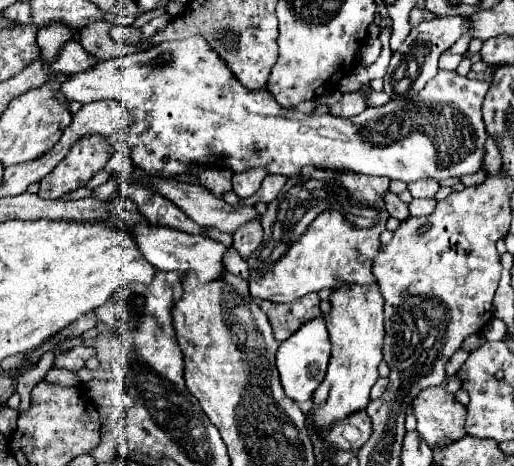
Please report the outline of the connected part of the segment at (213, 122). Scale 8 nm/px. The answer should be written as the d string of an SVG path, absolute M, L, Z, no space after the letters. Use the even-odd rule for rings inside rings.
M191 36L191 38L185 38L185 40L179 40L179 42L163 42L159 46L151 46L147 48L145 52L139 52L139 54L129 54L129 56L123 56L123 58L117 58L117 60L109 60L109 62L101 62L85 72L79 72L79 74L73 74L63 86L61 86L61 92L67 96L67 100L71 102L81 102L81 104L87 104L87 102L95 102L95 100L117 100L123 104L123 108L129 112L129 116L133 118L133 126L129 128L127 132L127 144L131 148L131 158L133 162L143 168L145 172L149 172L151 176L159 176L159 178L171 178L179 172L189 172L191 168L191 160L195 158L205 158L205 160L211 160L211 162L225 162L225 166L231 166L235 172L243 172L247 168L267 168L269 174L299 174L303 166L315 166L315 168L343 168L343 170L349 170L349 172L355 172L355 174L369 174L369 176L387 176L391 180L403 180L403 182L415 182L415 180L421 180L421 178L433 178L437 182L441 180L447 180L447 178L453 178L453 176L465 176L465 174L473 174L477 170L483 168L483 144L485 144L485 124L483 124L483 116L481 116L481 104L483 104L483 98L491 86L493 74L496 71L497 66L492 66L492 75L488 80L469 80L469 78L463 78L455 72L447 72L447 70L439 70L437 76L433 80L429 80L429 84L425 84L425 88L421 92L417 92L417 96L409 96L409 98L403 98L403 100L389 100L385 106L379 106L379 108L367 108L365 112L357 114L357 116L351 116L351 118L341 118L341 116L331 116L331 114L323 114L323 116L313 116L313 114L301 114L301 112L293 112L293 110L287 110L283 106L279 106L275 102L275 98L271 96L271 92L267 90L245 90L239 80L229 72L229 68L225 66L225 62L209 48L209 44L205 42L203 36Z

